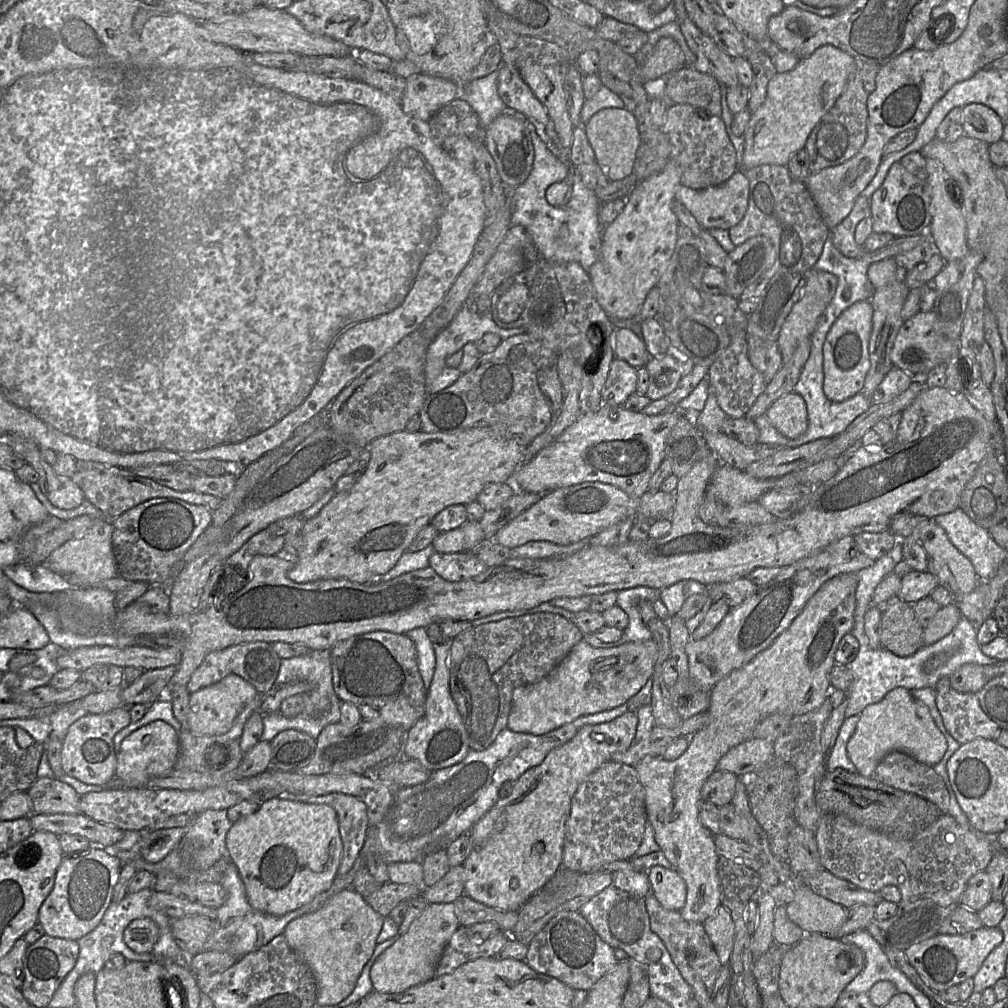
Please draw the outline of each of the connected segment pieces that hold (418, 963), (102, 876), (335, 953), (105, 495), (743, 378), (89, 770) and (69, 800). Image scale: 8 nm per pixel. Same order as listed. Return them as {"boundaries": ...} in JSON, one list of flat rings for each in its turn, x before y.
{"boundaries":[[[453,902,428,904,409,928,375,960,370,970,373,991,399,993,435,978,441,955,459,926]],[[99,846,65,854,57,868,53,888,39,909,38,922,45,934,78,941,96,928,112,901,122,867,115,853]],[[347,888,333,895,316,911,296,917,286,925,282,935,316,979,316,1004,338,1004,350,995,373,954,383,920,384,917,373,910,359,893]],[[77,461,77,469,72,479,83,492,85,500,99,509,105,520,114,520,131,508,154,498,177,498,190,504,205,506,211,511,217,509,222,502,222,499,210,494,201,494,192,489,176,491,155,480,138,476,129,469,98,462]],[[746,331,736,333,729,346,707,369,706,379,709,385,709,393,712,392,715,395,720,408,731,418,745,417,768,384,748,357]],[[124,707,105,714,87,714,75,721,62,741,61,767,64,773,88,785,104,786,111,782,117,765,113,738,131,722,129,709]],[[38,777,27,794,34,814,81,814,80,795,55,777]]]}

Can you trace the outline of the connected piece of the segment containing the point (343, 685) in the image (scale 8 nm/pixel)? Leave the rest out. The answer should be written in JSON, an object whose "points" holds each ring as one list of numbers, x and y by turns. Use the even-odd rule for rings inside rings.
{"points":[[372,631,360,635,352,636,348,639,339,641,330,648,331,653,331,675,332,685,335,694,342,702,350,702,354,704,365,721,381,722,390,726,400,727,405,731,409,730,424,714,427,689,418,670,417,652,415,644,406,634,398,634,388,631]]}

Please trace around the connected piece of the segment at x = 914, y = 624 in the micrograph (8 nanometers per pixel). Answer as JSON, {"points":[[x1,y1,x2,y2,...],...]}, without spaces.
{"points":[[898,596,881,607,881,647,899,657,909,657,923,647,923,628,915,618,914,604]]}

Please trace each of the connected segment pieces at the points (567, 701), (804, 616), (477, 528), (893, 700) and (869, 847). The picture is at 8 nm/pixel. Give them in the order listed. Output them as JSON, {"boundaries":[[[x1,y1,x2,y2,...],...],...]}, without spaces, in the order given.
{"boundaries":[[[652,639,626,642,613,648,595,648,584,640,579,641,542,680,514,689,508,729,543,735,580,716,624,704,652,677,657,653]],[[842,573,827,580,807,601,790,626,766,649,718,681,710,691,707,710,709,721,690,737,689,745,680,757,671,761,662,757,645,757,634,766,645,792,646,821,653,827,654,838,660,850,687,887,685,905,680,910,684,920,702,924,722,905,721,882,717,872,719,854,714,836,699,818,701,788,705,780,716,770,718,761,727,751,751,739,754,728,765,716,773,713,790,716,805,714,816,710,828,699,832,690,829,674,836,664,835,651,842,637,850,633,854,624,857,583,858,578,854,573]],[[467,520,458,528,439,532,432,541,436,552,454,553,469,551,475,545,485,539,479,521]],[[899,687,861,711,846,751,857,773,871,777,877,764,892,751,906,753,920,763,934,766,943,759,947,748,947,740,936,727,928,708,916,700,910,690]],[[822,814,814,832,822,868,834,876,871,891,879,892,887,885,895,885,901,892,897,912,887,920,873,919,867,931,883,948,906,950,908,947,937,935,944,920,960,905,960,898,968,880,985,871,993,855,992,838,974,829,964,829,949,814,942,815,935,823,908,840,895,840,884,833,859,825,843,815]]]}

